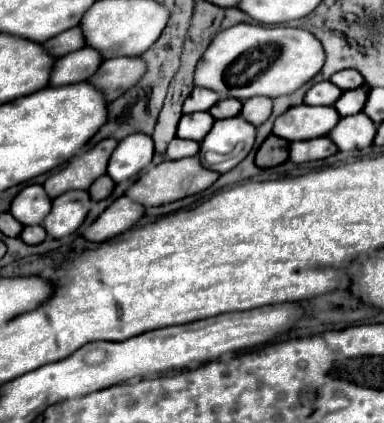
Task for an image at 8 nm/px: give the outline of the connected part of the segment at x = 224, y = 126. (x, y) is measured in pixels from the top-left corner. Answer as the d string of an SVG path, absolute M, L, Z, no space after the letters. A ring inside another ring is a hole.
M241 116L217 120L213 124L213 128L209 130L209 134L203 138L199 154L203 156L207 150L213 150L213 152L219 152L219 154L229 154L235 148L237 142L245 144L243 152L239 156L235 156L233 160L227 160L227 162L211 166L215 172L225 174L227 170L237 166L249 154L249 150L253 148L253 142L255 142L255 126L249 124L247 120L243 120Z

